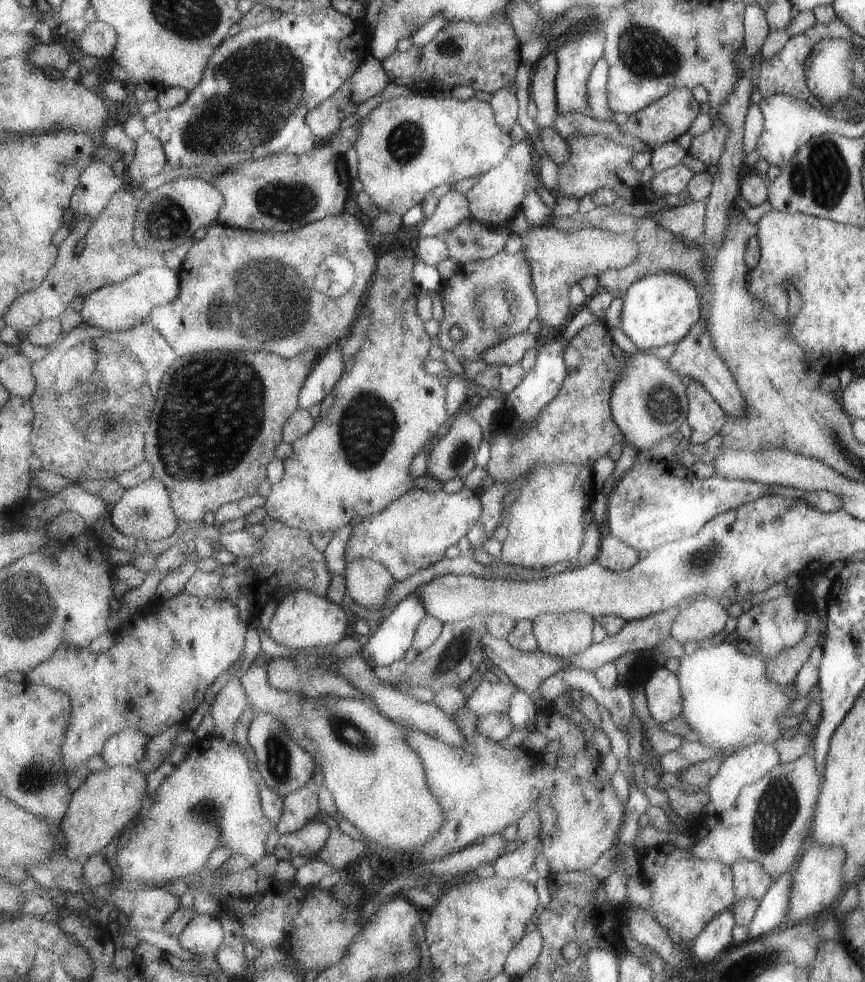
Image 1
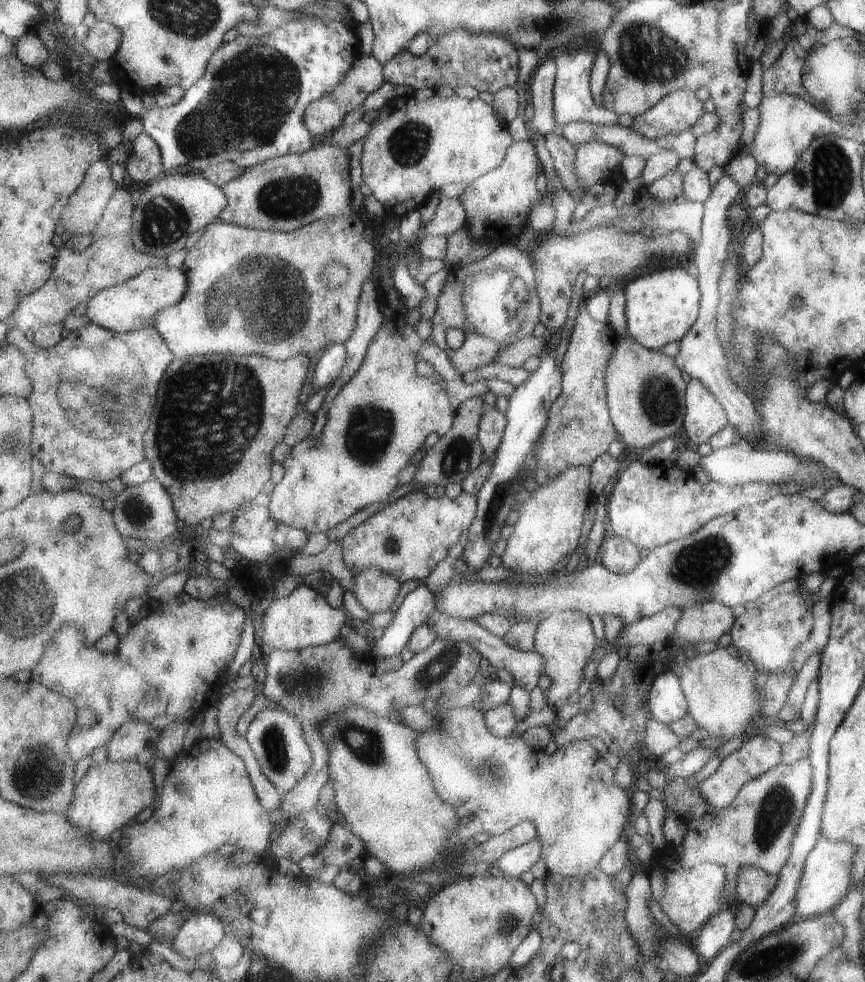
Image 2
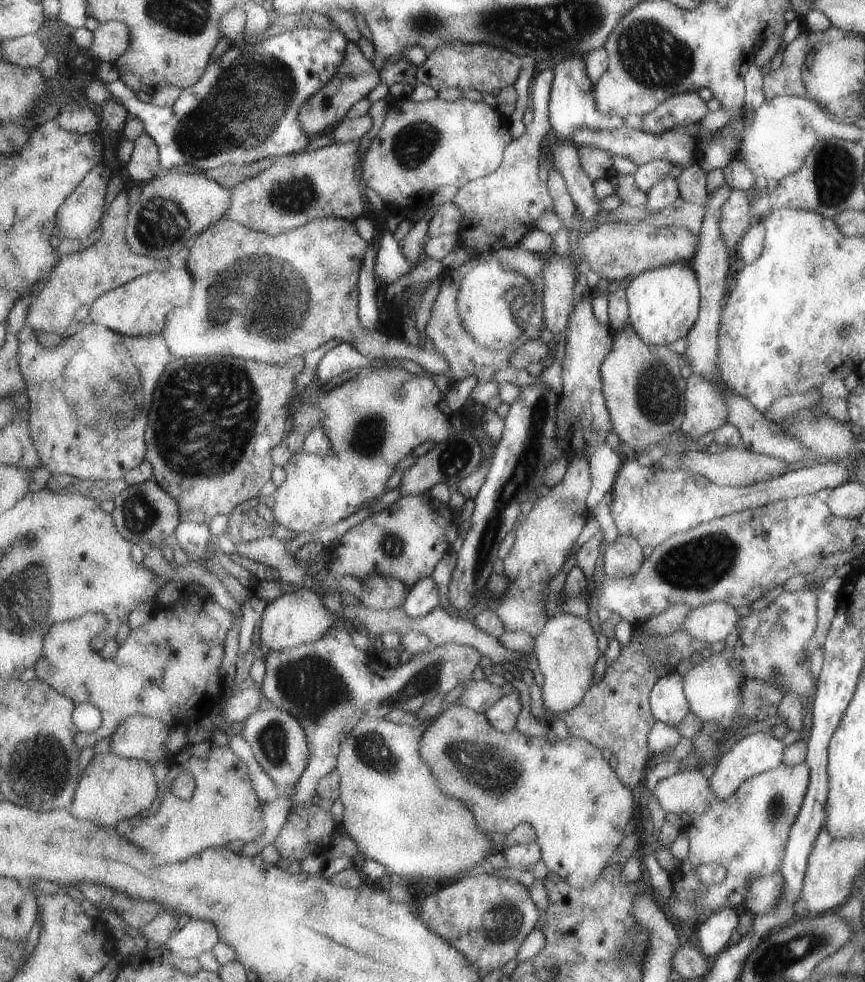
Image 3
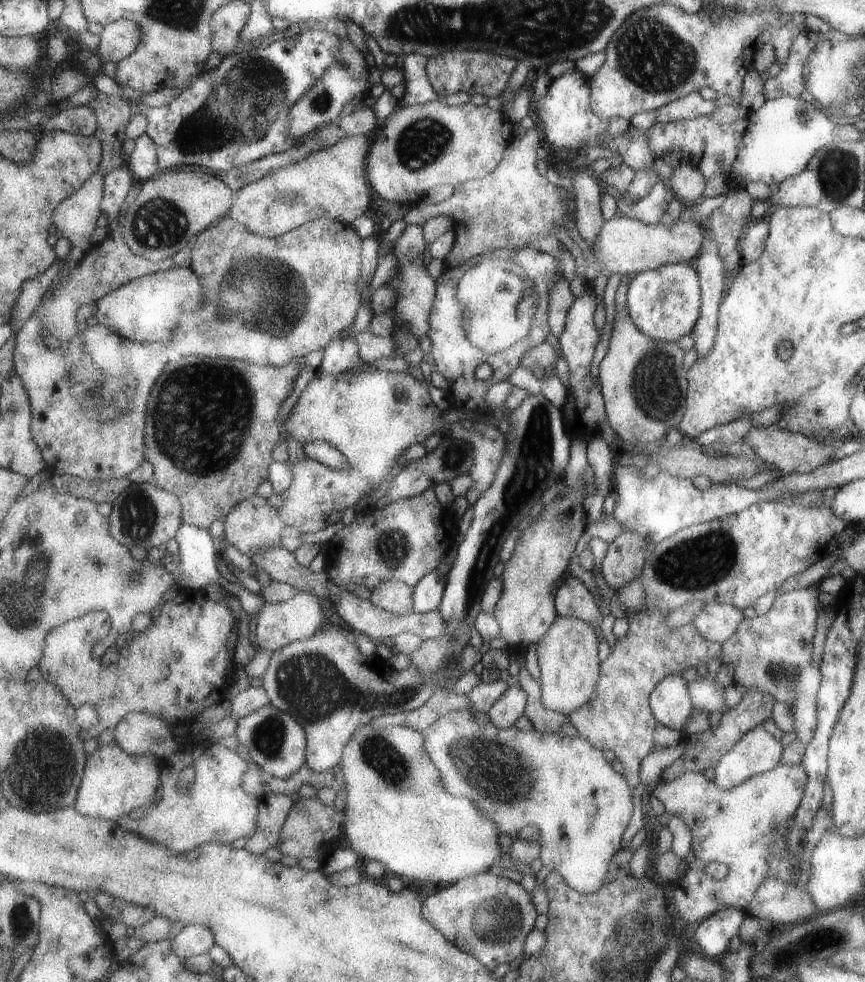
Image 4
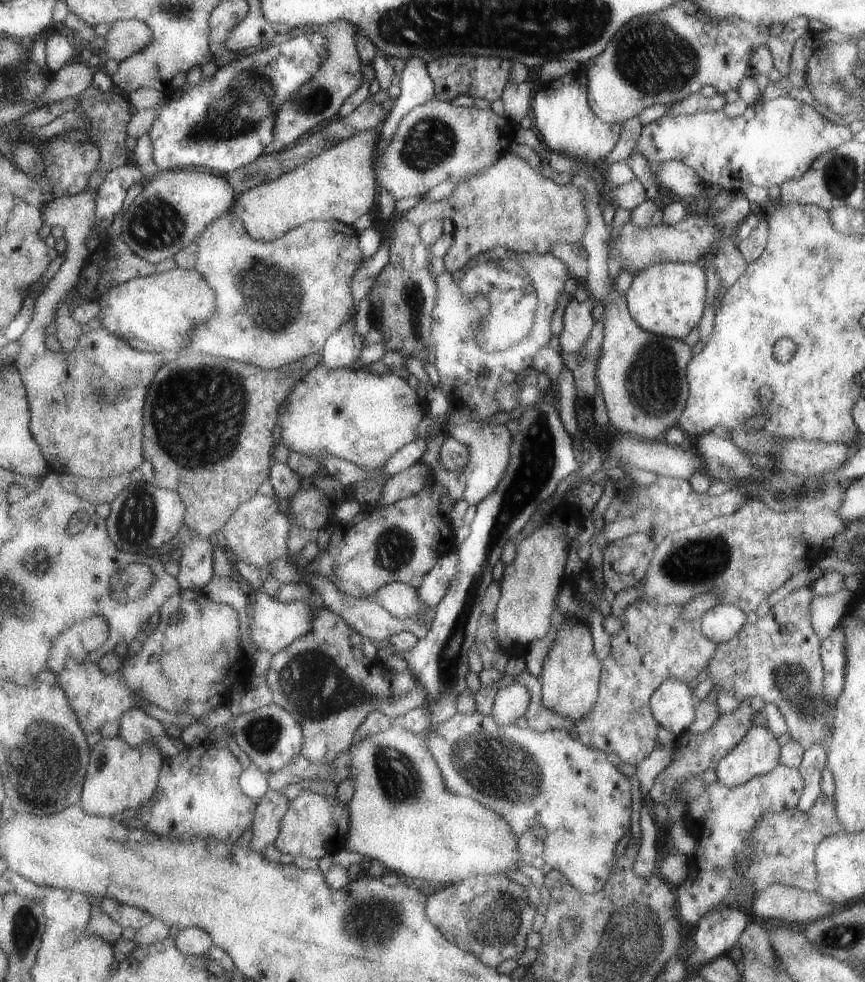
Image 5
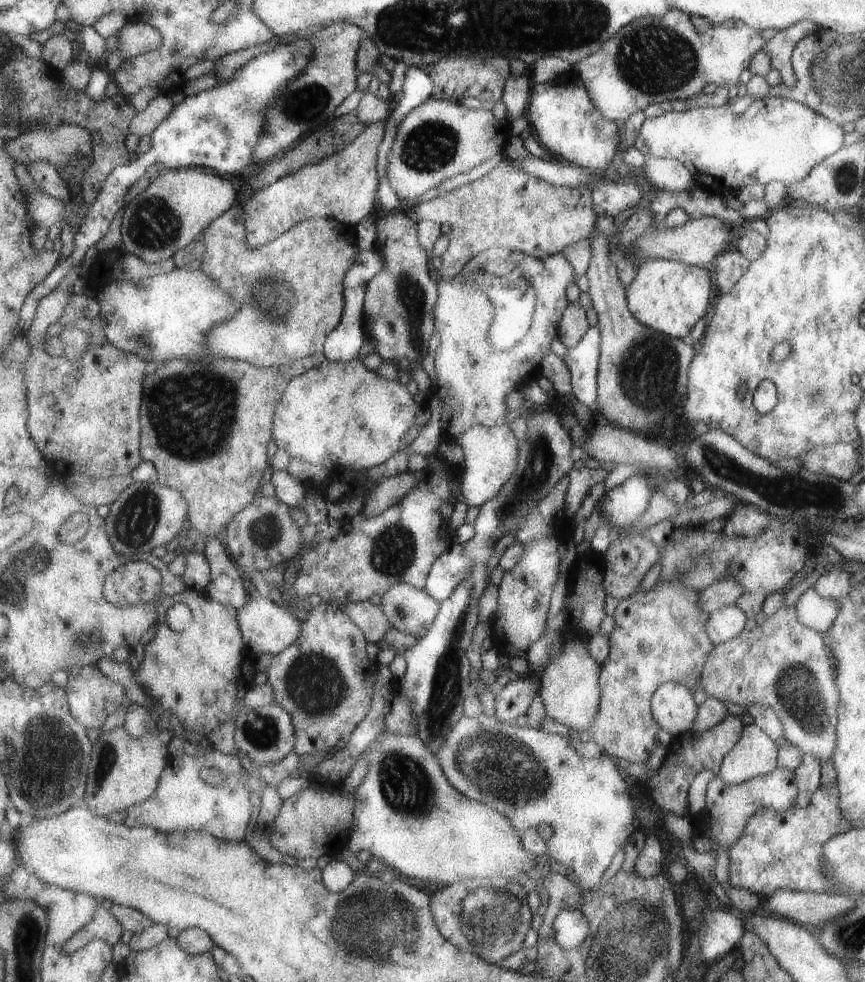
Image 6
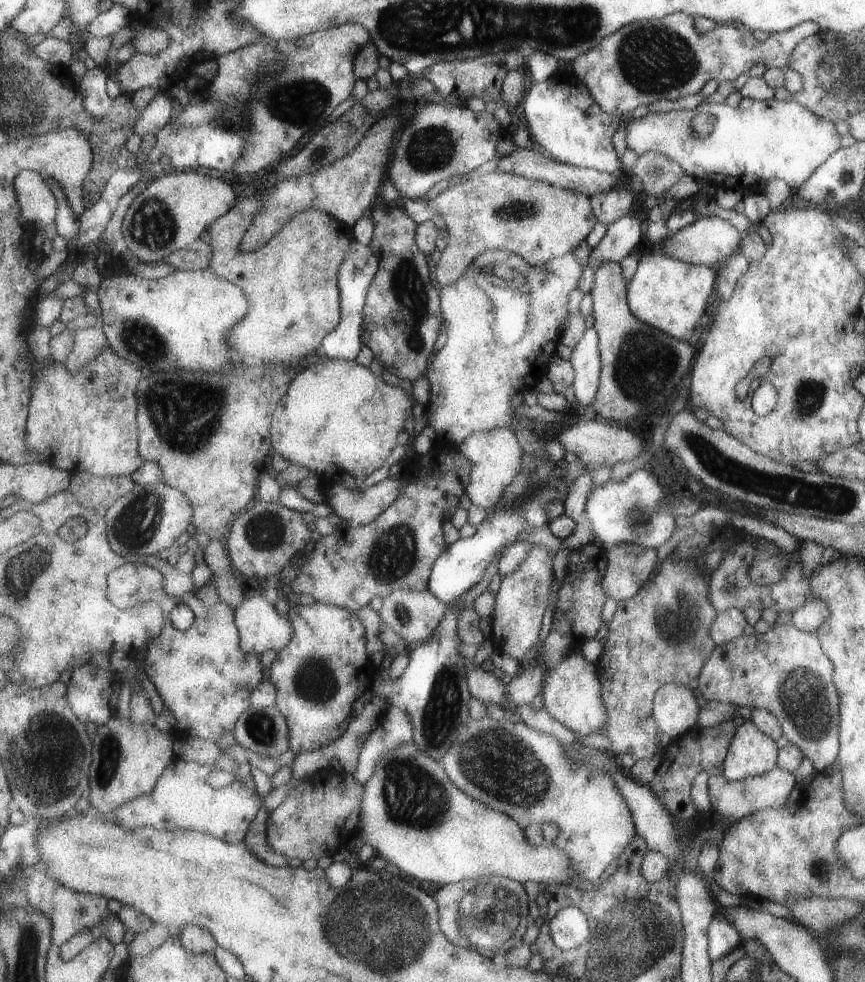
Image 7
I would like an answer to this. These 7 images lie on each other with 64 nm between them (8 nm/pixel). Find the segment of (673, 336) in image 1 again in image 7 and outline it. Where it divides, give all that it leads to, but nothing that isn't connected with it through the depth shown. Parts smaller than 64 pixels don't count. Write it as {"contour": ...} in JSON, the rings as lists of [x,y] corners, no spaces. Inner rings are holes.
{"contour":[[[657,248],[637,262],[637,270],[627,284],[627,304],[641,322],[689,342],[697,334],[695,328],[701,316],[707,312],[715,284],[719,284],[719,268],[689,264]]]}

